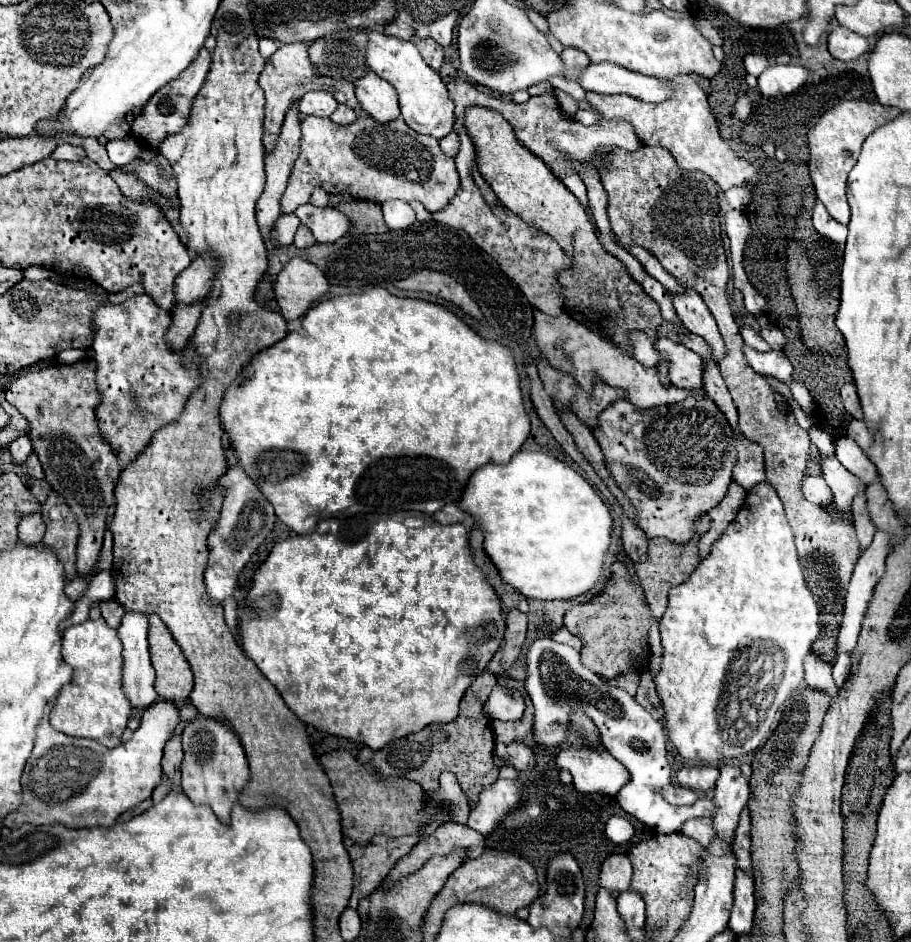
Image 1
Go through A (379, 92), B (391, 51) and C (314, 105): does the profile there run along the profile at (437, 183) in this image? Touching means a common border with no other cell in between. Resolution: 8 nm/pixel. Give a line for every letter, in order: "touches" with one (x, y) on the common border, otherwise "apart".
A: touches (377, 119)
B: touches (418, 132)
C: touches (319, 115)

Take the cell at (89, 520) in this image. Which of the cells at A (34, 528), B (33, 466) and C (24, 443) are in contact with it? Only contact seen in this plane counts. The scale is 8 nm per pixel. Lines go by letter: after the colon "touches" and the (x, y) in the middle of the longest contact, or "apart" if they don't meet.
A: apart
B: touches (39, 462)
C: touches (31, 442)

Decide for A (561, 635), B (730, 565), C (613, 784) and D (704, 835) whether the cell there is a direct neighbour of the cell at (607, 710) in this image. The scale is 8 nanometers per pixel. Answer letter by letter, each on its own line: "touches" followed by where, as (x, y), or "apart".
A: touches (564, 643)
B: touches (666, 734)
C: touches (622, 765)
D: touches (684, 822)

